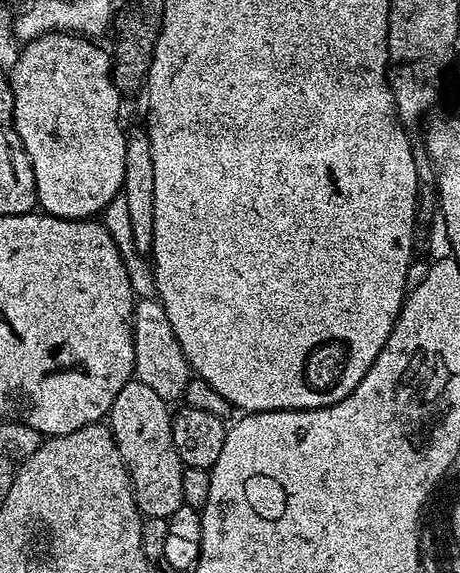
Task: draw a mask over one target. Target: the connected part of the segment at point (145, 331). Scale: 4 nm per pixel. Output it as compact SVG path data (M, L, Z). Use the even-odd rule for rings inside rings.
M155 297L142 298L132 311L132 335L134 336L135 381L146 384L165 400L179 399L190 377L190 367L174 332L170 320L166 320L164 306Z

